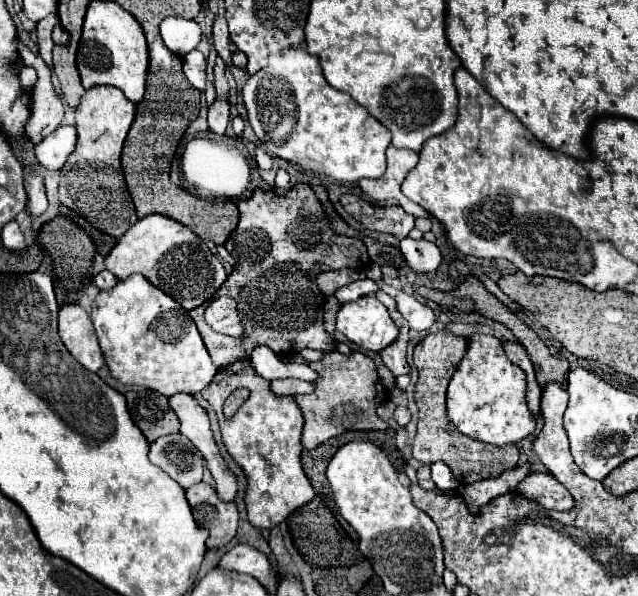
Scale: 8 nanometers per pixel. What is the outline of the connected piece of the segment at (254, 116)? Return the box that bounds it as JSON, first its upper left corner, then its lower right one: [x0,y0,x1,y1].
[242,48,390,182]

